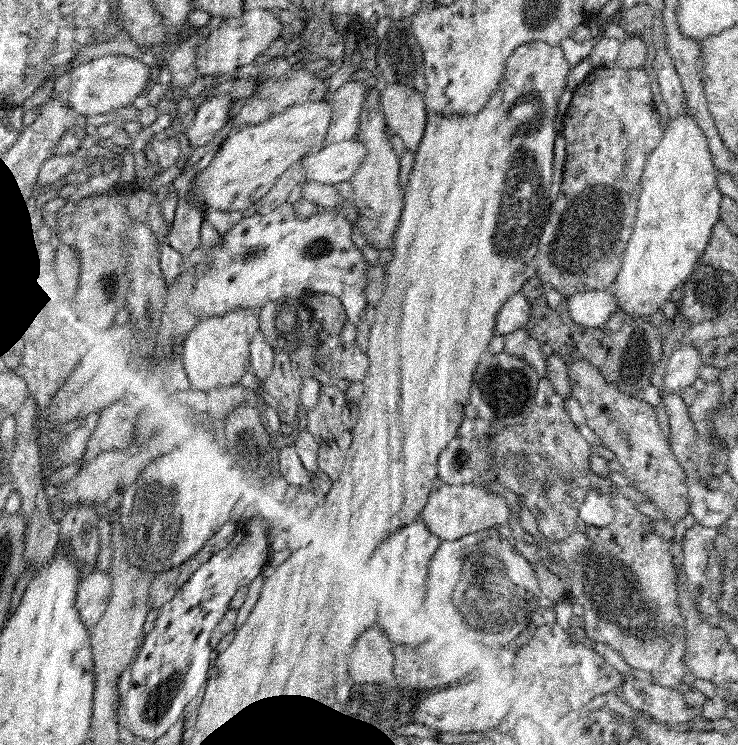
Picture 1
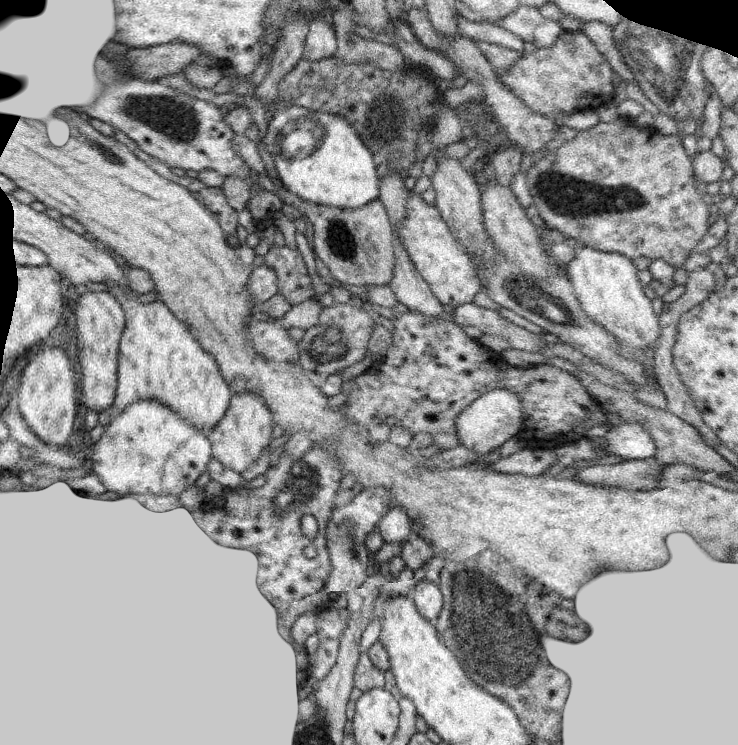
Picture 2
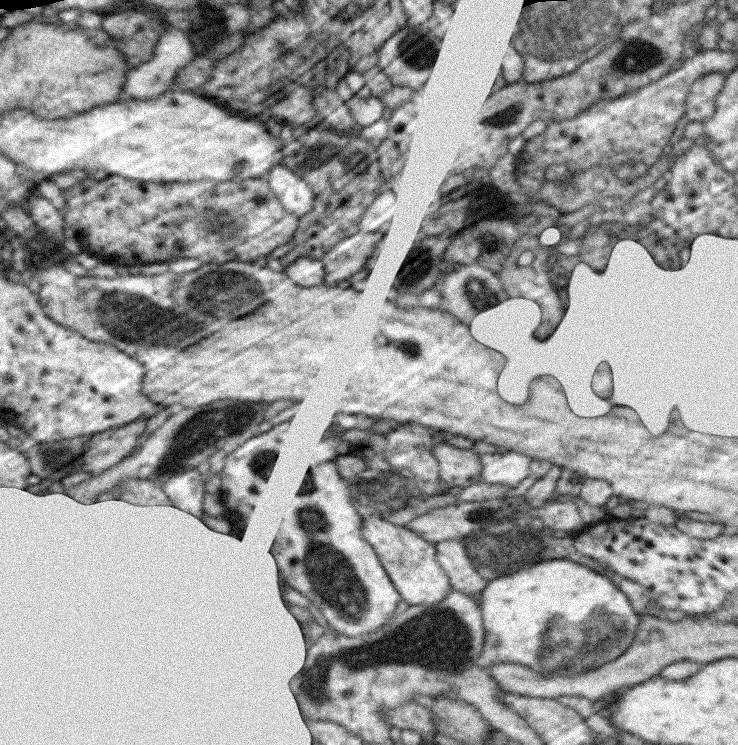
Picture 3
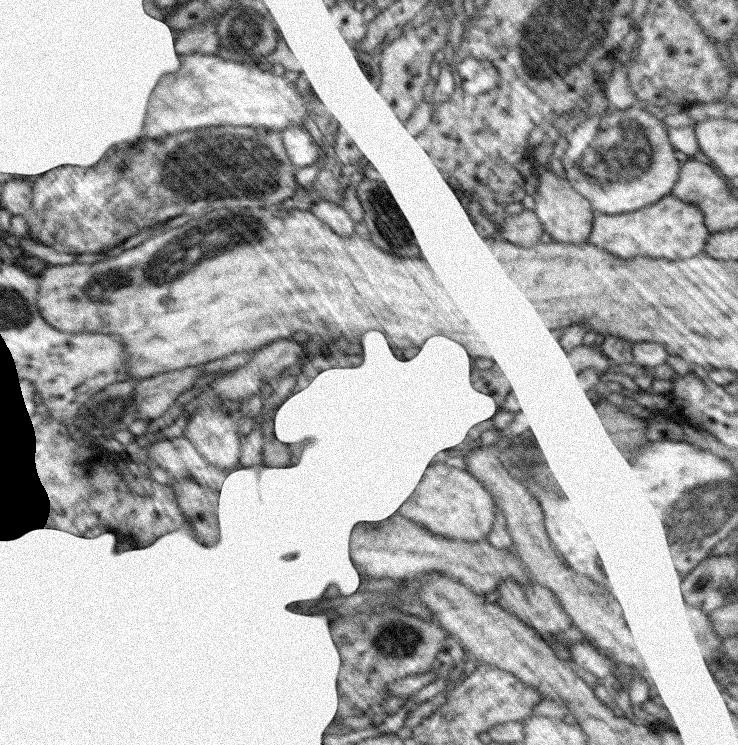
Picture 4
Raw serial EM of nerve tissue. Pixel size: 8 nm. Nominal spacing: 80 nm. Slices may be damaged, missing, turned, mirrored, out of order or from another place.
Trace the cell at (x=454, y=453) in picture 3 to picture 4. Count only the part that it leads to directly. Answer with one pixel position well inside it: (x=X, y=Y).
(x=488, y=388)

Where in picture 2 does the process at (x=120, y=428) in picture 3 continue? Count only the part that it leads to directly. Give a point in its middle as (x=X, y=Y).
(x=640, y=474)

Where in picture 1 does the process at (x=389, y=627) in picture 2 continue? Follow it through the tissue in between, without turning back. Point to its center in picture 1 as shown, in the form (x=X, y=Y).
(x=678, y=203)

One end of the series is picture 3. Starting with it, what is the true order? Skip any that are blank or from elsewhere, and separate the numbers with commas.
3, 1, 4, 2

